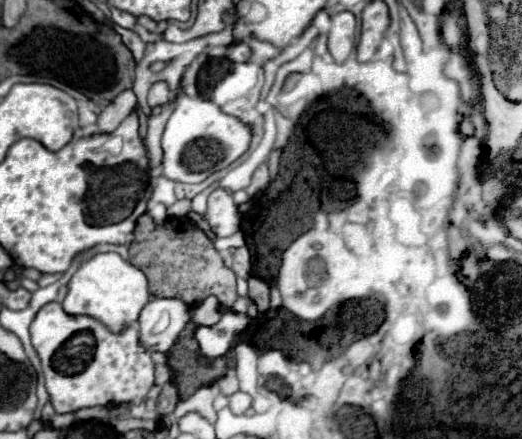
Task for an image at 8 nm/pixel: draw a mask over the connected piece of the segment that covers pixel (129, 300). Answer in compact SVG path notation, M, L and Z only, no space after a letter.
M99 253L85 261L71 277L67 295L63 299L63 309L69 315L89 315L107 325L111 331L119 333L123 327L137 321L139 311L149 301L149 297L147 277L141 269L117 253Z

